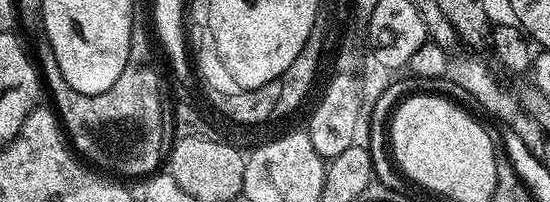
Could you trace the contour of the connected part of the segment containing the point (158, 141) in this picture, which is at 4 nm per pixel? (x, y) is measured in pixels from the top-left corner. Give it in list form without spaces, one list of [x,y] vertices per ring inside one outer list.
[[[140,26],[133,27],[132,37],[130,38],[130,54],[126,58],[126,66],[122,70],[122,74],[118,74],[118,82],[114,82],[114,86],[110,86],[110,90],[102,90],[102,94],[82,94],[81,92],[76,92],[74,90],[74,86],[70,86],[70,82],[66,82],[66,78],[61,78],[59,90],[51,90],[50,92],[50,98],[53,100],[51,103],[54,105],[54,111],[56,115],[60,117],[61,125],[73,149],[75,149],[75,151],[79,153],[85,161],[91,162],[95,165],[97,169],[109,168],[110,171],[117,172],[117,174],[112,173],[117,177],[141,176],[141,178],[147,178],[153,175],[154,170],[159,169],[156,167],[159,166],[160,162],[162,164],[162,161],[166,156],[166,144],[164,148],[164,100],[160,97],[160,76],[156,73],[155,66],[152,65],[152,46],[154,47],[153,41],[148,41],[147,34],[140,29]]]

